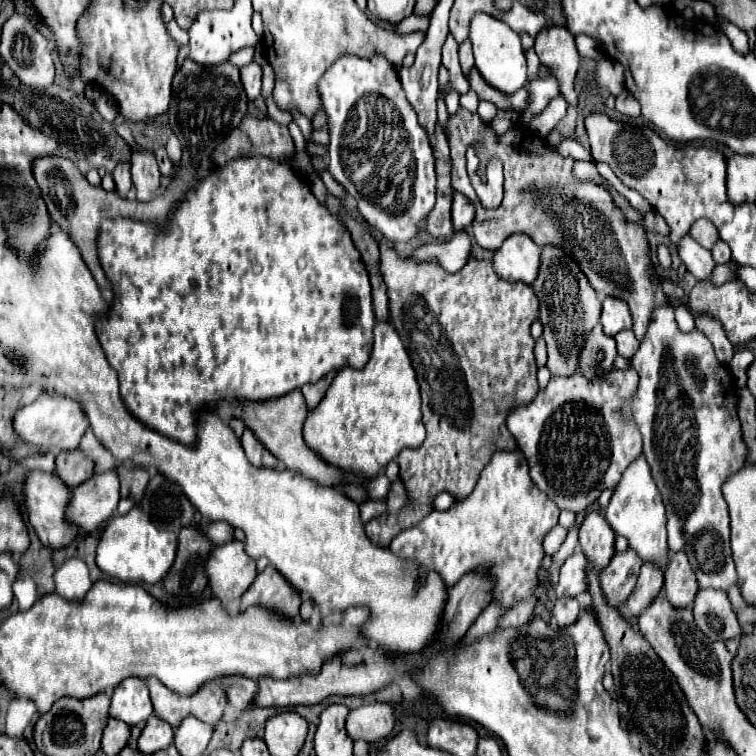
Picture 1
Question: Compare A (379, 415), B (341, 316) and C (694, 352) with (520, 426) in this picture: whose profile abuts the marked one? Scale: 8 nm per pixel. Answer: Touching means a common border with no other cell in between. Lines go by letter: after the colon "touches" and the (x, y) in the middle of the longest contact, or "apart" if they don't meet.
A: apart
B: apart
C: touches (637, 381)

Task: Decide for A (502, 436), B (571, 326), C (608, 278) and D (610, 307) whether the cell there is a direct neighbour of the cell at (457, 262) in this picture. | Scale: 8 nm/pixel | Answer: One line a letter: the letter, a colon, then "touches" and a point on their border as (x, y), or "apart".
A: touches (440, 265)
B: apart
C: touches (471, 235)
D: apart

